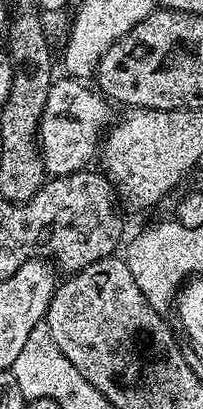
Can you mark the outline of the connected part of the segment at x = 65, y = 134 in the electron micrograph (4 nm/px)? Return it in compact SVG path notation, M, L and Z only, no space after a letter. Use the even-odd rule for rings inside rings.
M70 76L51 83L49 100L45 100L45 112L39 125L39 154L43 157L43 168L48 175L75 174L86 169L98 155L103 131L110 123L110 105L100 93L84 86L82 81Z

